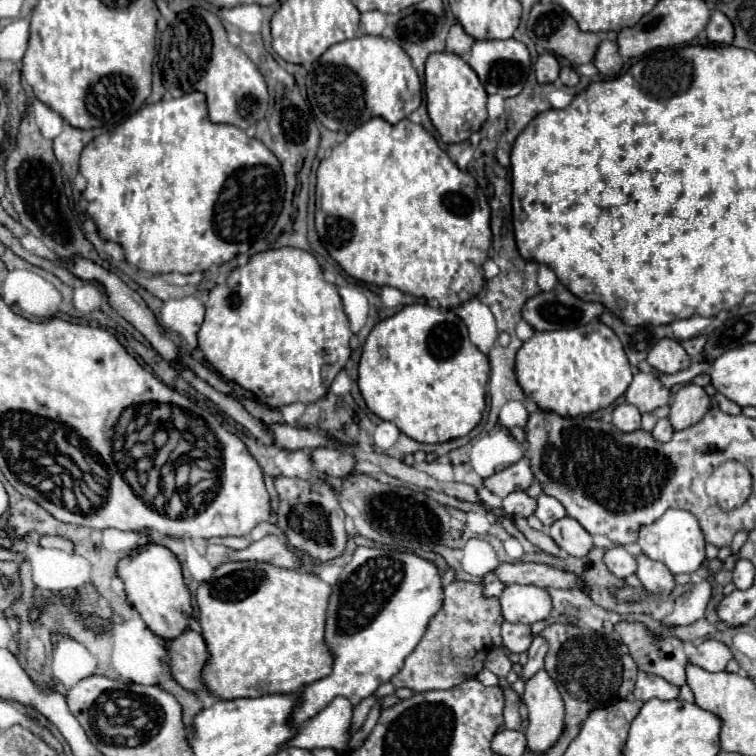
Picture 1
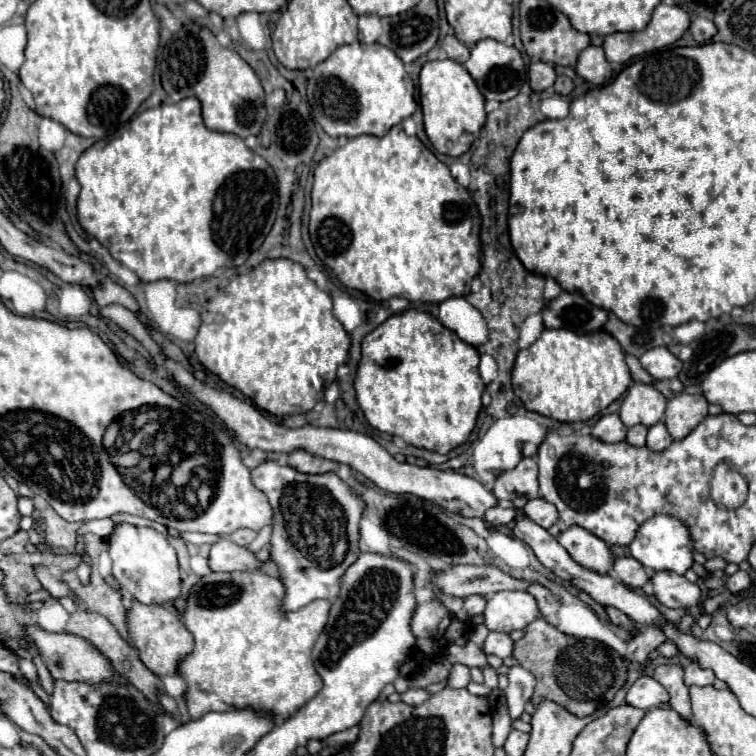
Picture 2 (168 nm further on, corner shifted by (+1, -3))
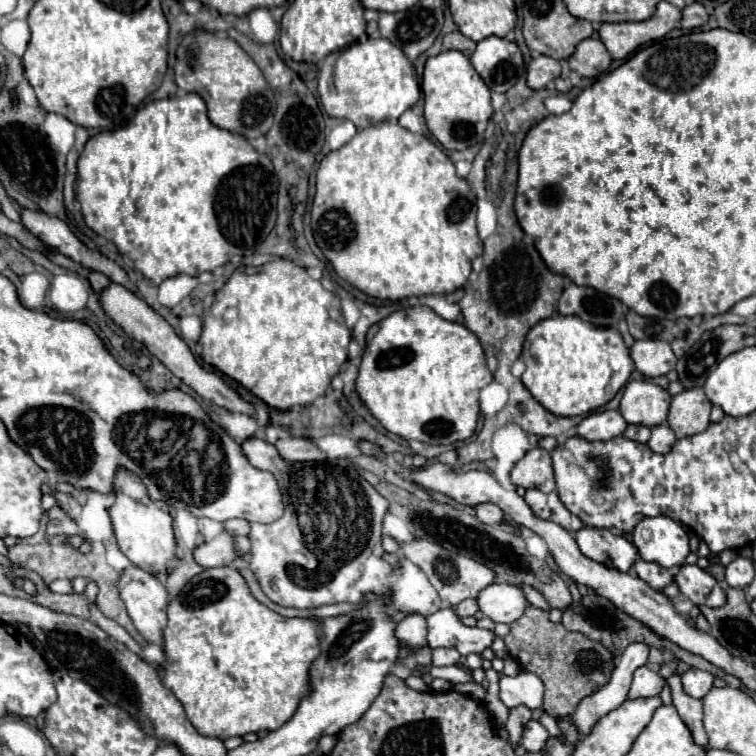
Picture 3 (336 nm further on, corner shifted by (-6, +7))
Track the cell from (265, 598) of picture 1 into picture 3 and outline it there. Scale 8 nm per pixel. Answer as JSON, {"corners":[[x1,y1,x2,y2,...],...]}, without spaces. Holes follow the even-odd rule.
{"corners":[[206,568,168,604,162,682,182,702,188,720,204,736,226,740,248,732,276,730,292,718,300,700,310,694,310,666,318,658,320,640,318,618,284,618,254,598,238,568]]}

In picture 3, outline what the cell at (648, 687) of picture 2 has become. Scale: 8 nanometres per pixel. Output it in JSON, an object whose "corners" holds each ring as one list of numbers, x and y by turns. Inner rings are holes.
{"corners":[[640,666,634,672,634,680,630,686,628,698,642,698,642,696,658,696,660,690,666,686,666,680,652,668]]}

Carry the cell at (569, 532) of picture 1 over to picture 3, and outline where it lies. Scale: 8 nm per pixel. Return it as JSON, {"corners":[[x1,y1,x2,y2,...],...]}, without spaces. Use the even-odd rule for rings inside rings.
{"corners":[[584,526,576,532,576,542,586,558,620,572,628,572,638,558,638,550,632,542,628,542,624,536,614,536,606,528]]}

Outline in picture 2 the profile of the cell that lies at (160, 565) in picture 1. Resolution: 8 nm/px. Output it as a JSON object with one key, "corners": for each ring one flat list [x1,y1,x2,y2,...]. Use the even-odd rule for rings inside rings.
{"corners":[[127,522,115,524,115,530,109,538,109,554,113,560,113,578,119,582,123,590,127,590,139,602,161,604,161,602,173,602,179,596,181,578,179,578,177,556,165,534,153,528,131,526]]}

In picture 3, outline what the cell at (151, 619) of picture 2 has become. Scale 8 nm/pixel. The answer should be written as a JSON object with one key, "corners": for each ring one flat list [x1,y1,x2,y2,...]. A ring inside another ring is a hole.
{"corners":[[130,566,124,570,120,582,120,596,128,608,128,616,132,618,136,630,142,634,142,638,148,642,148,644,156,644,160,648,164,648,164,628,166,628,166,606,168,606,168,592,164,588,164,584,152,576,152,574,146,574,144,570,138,570,136,566]]}

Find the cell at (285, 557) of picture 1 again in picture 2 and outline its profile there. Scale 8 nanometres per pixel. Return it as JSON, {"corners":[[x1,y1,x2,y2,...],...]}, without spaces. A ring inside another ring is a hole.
{"corners":[[221,538,219,542,215,542,211,546,209,568,213,572,235,572,235,570,249,570,249,572,253,572,259,566,261,566,261,562,257,560,257,556,253,552,233,544,227,538]]}

